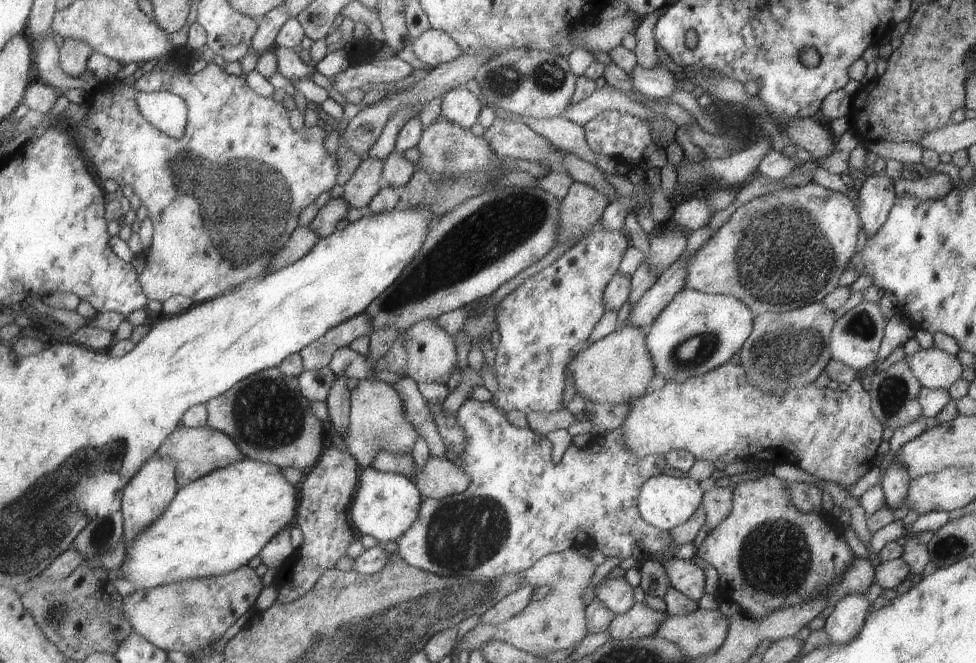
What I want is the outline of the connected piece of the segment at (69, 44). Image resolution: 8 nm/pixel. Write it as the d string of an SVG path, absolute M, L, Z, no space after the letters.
M65 39L61 48L63 69L71 77L82 79L89 69L89 60L95 51L95 48L87 41Z

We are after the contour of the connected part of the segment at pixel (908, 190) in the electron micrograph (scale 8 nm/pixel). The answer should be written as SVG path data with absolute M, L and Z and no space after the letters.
M934 173L932 175L911 178L909 174L903 176L893 185L896 196L916 196L920 200L936 200L944 198L954 187L948 174Z

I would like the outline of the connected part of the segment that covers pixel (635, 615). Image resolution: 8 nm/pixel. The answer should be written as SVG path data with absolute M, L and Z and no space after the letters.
M645 601L634 603L624 614L615 614L608 630L612 639L654 636L667 619L667 611L650 608Z

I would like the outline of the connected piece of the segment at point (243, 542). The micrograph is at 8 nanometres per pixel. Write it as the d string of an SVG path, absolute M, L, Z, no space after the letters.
M247 459L207 474L179 490L174 504L162 519L143 532L128 549L120 567L124 577L136 588L151 589L186 579L203 579L236 572L247 565L282 531L296 525L301 505L300 485L294 485L278 465Z

